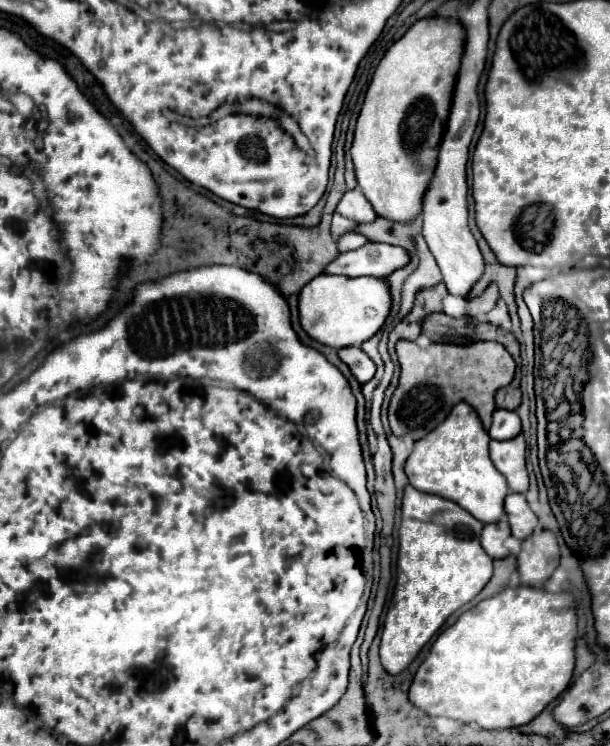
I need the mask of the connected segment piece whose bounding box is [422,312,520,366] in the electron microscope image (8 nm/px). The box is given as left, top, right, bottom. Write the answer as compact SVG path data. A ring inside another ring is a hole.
M436 312L436 314L430 314L424 318L422 334L428 336L432 342L442 342L444 338L452 340L458 336L466 336L472 340L496 340L508 348L510 356L520 366L520 344L518 344L518 340L514 338L514 334L504 332L502 328L492 326L492 324L476 324L470 318L452 318L452 316Z

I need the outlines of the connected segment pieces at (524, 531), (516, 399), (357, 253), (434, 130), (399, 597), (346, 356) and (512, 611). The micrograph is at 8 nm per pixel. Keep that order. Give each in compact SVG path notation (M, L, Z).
M508 494L504 500L504 512L508 516L508 524L510 524L514 538L524 540L528 538L528 534L534 532L538 518L530 510L524 494Z
M520 368L514 376L514 380L496 392L496 408L508 408L508 410L516 410L520 406L522 394L520 394Z
M368 242L358 250L338 254L326 268L324 274L360 278L360 276L374 276L382 278L402 268L408 262L408 252L400 246L390 244L374 244Z
M432 16L414 22L380 60L368 86L352 144L352 162L356 168L358 186L378 216L396 222L408 222L420 214L424 186L428 186L428 178L432 178L432 170L436 168L436 152L444 134L444 122L448 120L452 82L456 82L456 68L460 66L462 50L464 28L458 24L458 20Z
M412 486L404 488L402 498L402 524L400 524L400 552L398 552L398 568L396 568L396 586L392 592L392 600L386 612L382 642L380 642L380 658L382 666L388 674L400 674L408 668L408 664L418 656L422 646L440 630L446 618L456 612L460 606L470 602L490 580L492 576L492 558L484 554L480 546L480 530L484 528L472 514L462 510L450 500L444 500L434 494L418 492Z
M352 346L350 348L342 348L342 350L338 350L338 358L350 368L350 372L354 374L354 378L360 384L366 384L376 372L374 362L360 348L352 348Z
M542 586L504 588L464 612L454 626L436 638L412 680L410 702L428 716L444 716L484 730L524 726L568 688L576 664L576 626L576 598L572 592L550 594Z

